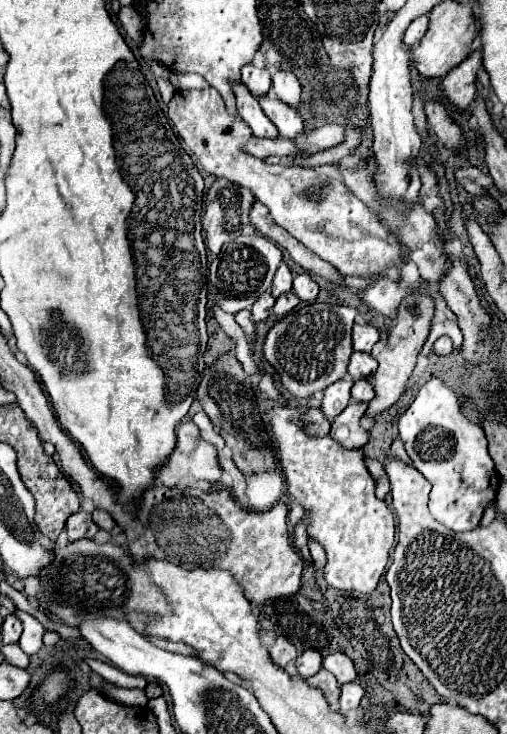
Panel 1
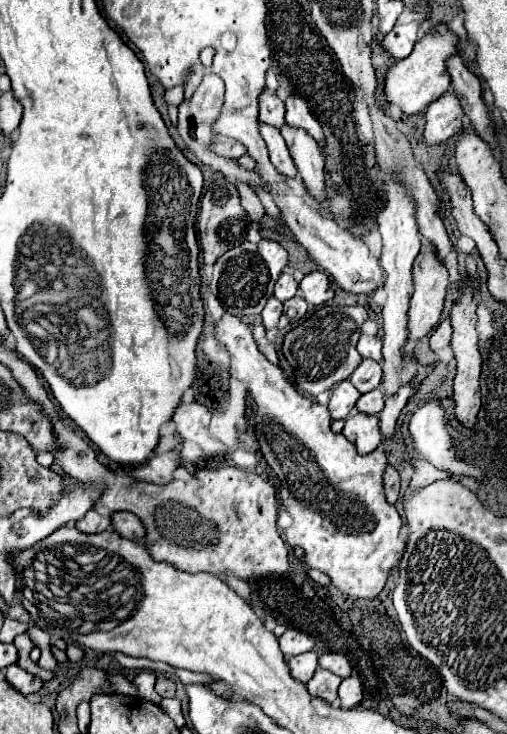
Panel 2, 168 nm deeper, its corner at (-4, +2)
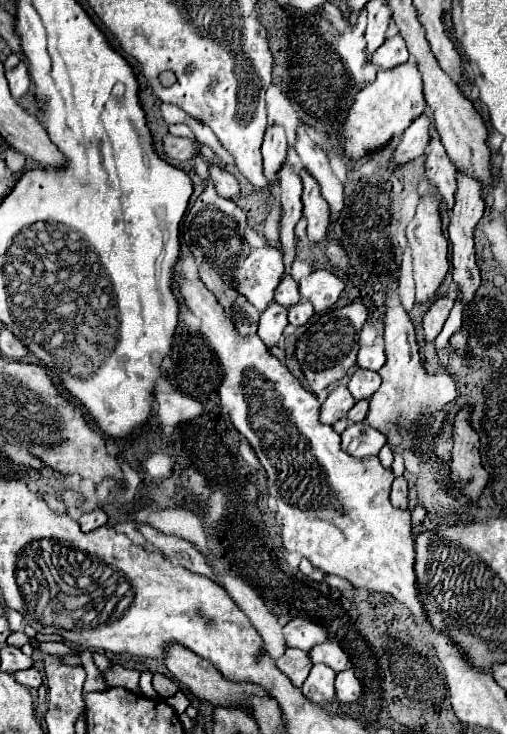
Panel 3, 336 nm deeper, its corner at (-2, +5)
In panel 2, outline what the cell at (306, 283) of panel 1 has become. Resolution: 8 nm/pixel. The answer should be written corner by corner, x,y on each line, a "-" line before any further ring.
324,272
306,274
300,282
300,294
312,306
320,306
320,304
328,302
330,298
334,298
334,290
330,288
328,274
324,274

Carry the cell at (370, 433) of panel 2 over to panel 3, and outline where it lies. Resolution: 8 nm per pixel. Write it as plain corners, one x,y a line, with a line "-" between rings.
368,421
352,423
342,433
342,449
352,457
368,457
378,455
382,445
386,443
386,435
374,429

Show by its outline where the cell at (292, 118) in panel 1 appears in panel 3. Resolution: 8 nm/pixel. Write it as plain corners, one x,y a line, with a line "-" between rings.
308,169
300,171
300,179
304,183
302,203
304,203
304,215
308,219
308,239
310,241
322,241
326,237
328,225
330,225
330,207
326,205
318,181
308,173

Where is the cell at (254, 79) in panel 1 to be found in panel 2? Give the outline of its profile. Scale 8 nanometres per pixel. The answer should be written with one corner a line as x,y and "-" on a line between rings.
268,90
260,96
260,122
274,126
276,130
280,130
284,126
284,104
280,102
280,98
276,98
276,94
270,94

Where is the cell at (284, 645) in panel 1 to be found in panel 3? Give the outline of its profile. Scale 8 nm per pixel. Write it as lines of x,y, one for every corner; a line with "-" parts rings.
296,617
288,621
288,625
284,627
284,641
288,647
310,651
314,645
326,641
326,631
320,625
312,623
310,619

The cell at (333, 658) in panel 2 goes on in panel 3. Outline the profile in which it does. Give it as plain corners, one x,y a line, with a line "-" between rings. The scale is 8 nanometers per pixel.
330,641
320,643
314,649
310,649
310,657
312,657
312,663
326,663
336,673
348,667
348,655
340,649
338,643
330,643

